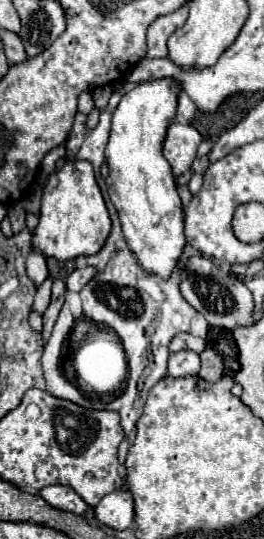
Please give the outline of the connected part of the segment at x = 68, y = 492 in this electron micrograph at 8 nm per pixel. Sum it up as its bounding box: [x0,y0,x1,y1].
[40,485,88,515]

